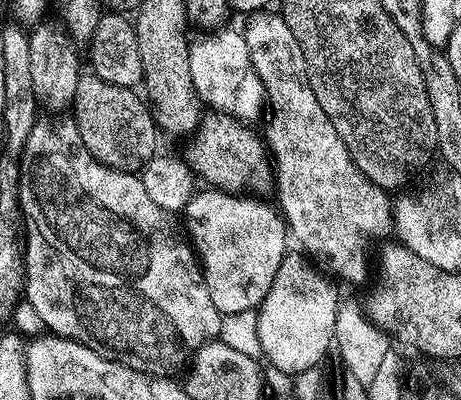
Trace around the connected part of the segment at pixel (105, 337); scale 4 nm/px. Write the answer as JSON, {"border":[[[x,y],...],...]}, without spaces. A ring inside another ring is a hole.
{"border":[[[66,113],[43,114],[28,133],[28,141],[22,150],[22,158],[18,161],[18,204],[22,210],[24,224],[24,254],[22,264],[26,267],[26,285],[24,299],[32,310],[38,314],[47,332],[62,335],[66,339],[75,339],[88,349],[100,353],[105,359],[128,365],[137,371],[149,375],[169,376],[178,366],[185,364],[188,352],[193,353],[205,343],[217,340],[220,336],[220,325],[223,314],[218,312],[212,303],[208,285],[205,283],[203,270],[195,249],[188,242],[187,236],[178,232],[174,224],[175,216],[169,211],[160,209],[148,192],[144,190],[141,178],[129,171],[117,171],[98,163],[92,153],[88,153],[88,145],[84,145],[80,137],[80,129],[76,129],[76,121]]]}

